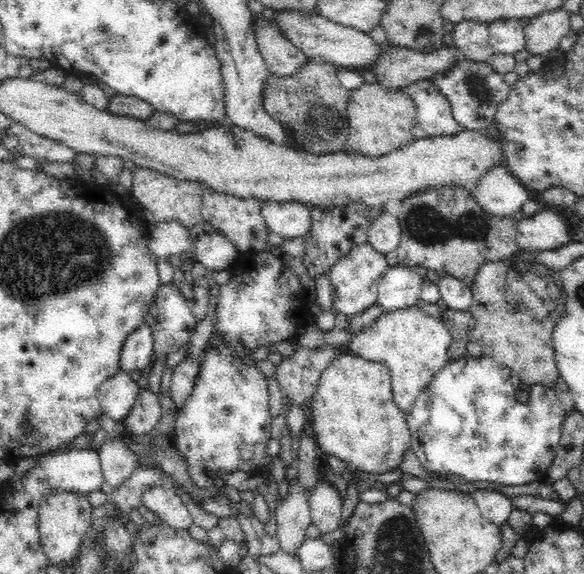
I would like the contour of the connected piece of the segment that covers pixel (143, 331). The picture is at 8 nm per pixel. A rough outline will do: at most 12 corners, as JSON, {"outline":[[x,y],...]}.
{"outline":[[141,323],[125,338],[120,370],[146,373],[152,329]]}

